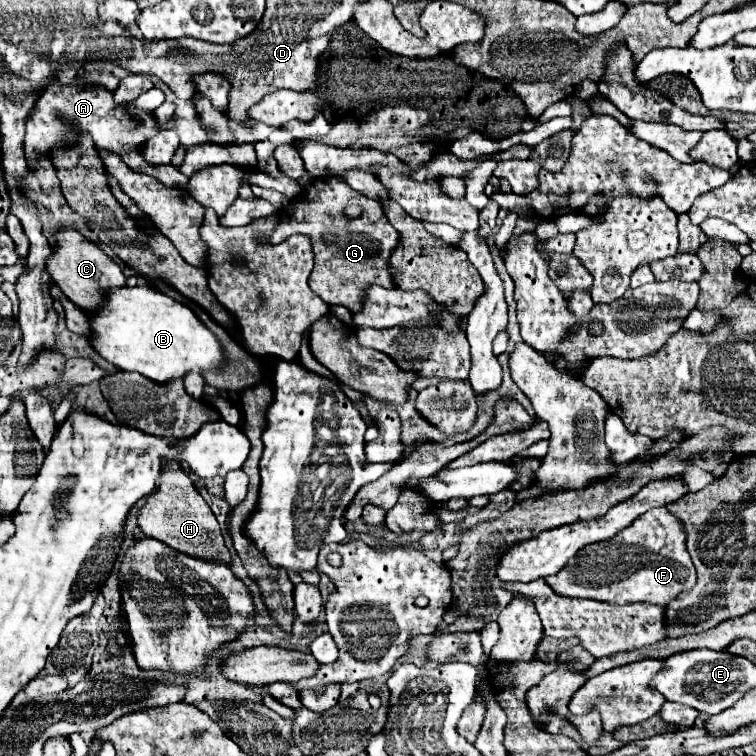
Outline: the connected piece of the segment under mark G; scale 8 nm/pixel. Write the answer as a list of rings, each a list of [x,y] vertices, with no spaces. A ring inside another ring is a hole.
[[[323,176],[315,178],[311,186],[303,188],[295,200],[291,200],[287,206],[277,210],[279,224],[277,228],[265,236],[255,236],[257,242],[265,244],[281,244],[285,238],[293,234],[305,234],[311,240],[315,266],[309,276],[311,290],[329,306],[345,306],[353,312],[359,312],[361,308],[361,292],[371,286],[383,286],[393,288],[395,282],[389,274],[389,252],[397,246],[399,234],[389,224],[389,220],[383,214],[383,208],[379,202],[369,200],[367,196],[359,196],[359,192],[351,192],[343,180],[337,176]],[[359,204],[363,206],[363,216],[357,220],[351,220],[343,214],[345,206]]]

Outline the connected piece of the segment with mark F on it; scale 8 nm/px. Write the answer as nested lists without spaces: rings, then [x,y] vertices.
[[[653,508],[611,540],[589,544],[577,552],[561,572],[545,576],[543,580],[555,594],[567,598],[599,600],[607,604],[669,604],[681,590],[693,586],[697,572],[685,546],[683,522],[667,512],[667,508]]]

